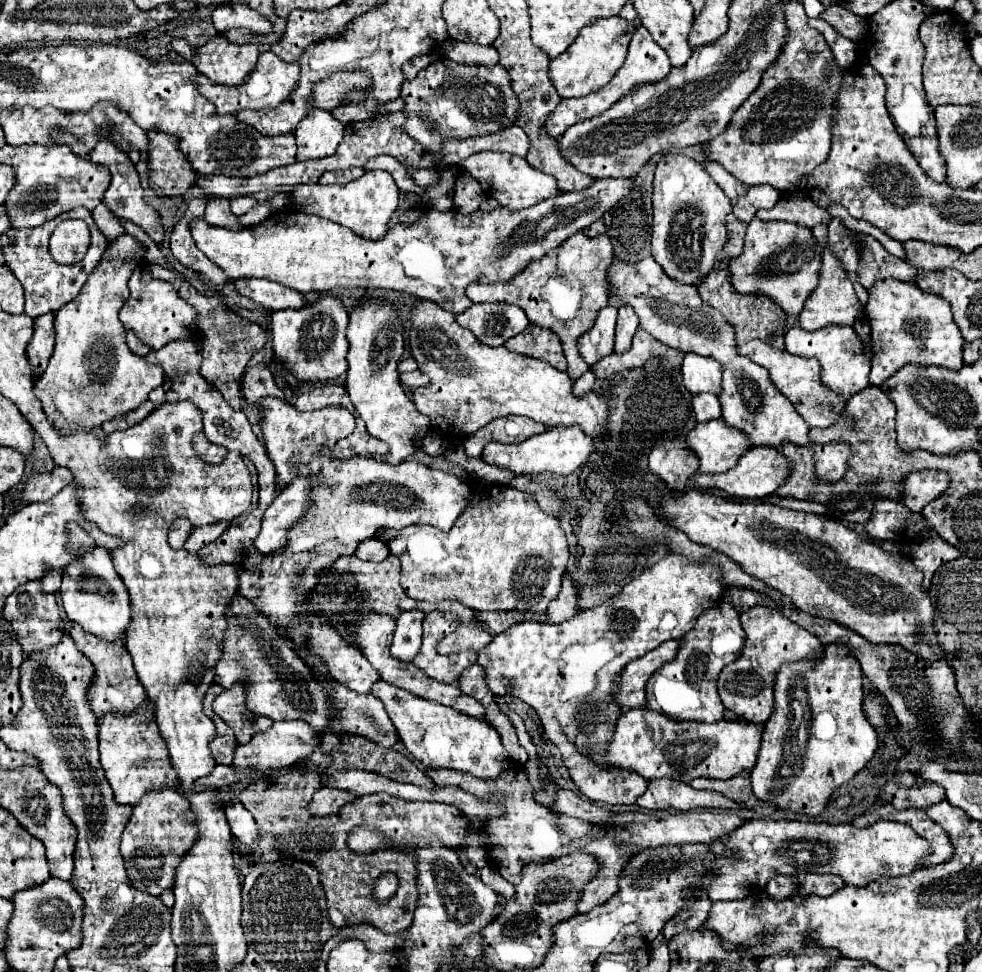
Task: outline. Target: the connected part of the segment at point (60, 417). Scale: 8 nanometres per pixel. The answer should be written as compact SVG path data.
M123 235L117 241L109 243L109 249L105 251L103 259L99 261L97 269L89 275L87 283L79 291L79 295L63 305L55 315L55 351L49 359L49 365L45 373L35 383L35 395L39 397L43 411L49 421L53 421L53 429L57 429L61 435L77 433L77 431L93 431L103 425L103 421L109 421L113 417L121 417L133 409L137 409L141 403L149 399L149 393L163 385L163 369L159 365L147 363L145 357L139 357L131 353L125 341L125 327L119 321L119 309L123 305L123 299L129 295L127 281L131 273L137 267L137 261L143 257L143 247L139 247L139 241L131 235Z

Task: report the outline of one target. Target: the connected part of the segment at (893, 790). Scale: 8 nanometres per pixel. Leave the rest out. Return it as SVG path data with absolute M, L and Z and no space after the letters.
M915 773L915 785L903 787L895 781L887 781L879 793L881 799L891 801L897 809L909 809L909 807L929 807L943 801L945 789L933 781L921 779L919 773Z

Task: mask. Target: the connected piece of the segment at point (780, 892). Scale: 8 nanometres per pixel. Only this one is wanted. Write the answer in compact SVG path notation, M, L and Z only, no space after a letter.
M775 875L773 879L769 879L769 883L765 885L765 893L777 901L781 899L787 899L793 891L793 879L791 877L785 877L785 875Z

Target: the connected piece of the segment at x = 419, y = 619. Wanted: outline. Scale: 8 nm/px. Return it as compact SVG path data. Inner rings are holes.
M405 611L397 619L397 629L393 633L393 643L389 647L391 657L399 661L413 661L415 655L421 649L421 623L423 623L423 611Z

